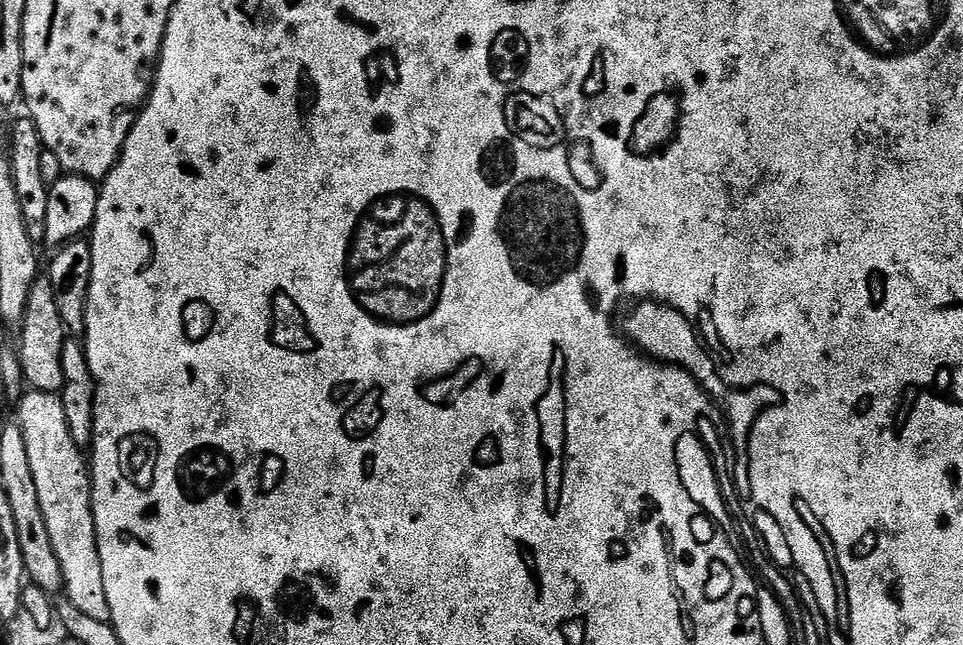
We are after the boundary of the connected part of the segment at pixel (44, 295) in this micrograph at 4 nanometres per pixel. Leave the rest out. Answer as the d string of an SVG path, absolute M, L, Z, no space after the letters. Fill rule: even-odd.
M37 282L30 290L30 298L26 298L26 314L24 323L19 325L20 344L18 351L22 368L23 383L28 383L27 387L33 392L54 392L59 394L64 385L62 378L62 350L66 339L66 329L62 318L58 314L58 306L54 302L54 290L46 282Z

